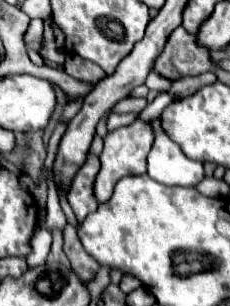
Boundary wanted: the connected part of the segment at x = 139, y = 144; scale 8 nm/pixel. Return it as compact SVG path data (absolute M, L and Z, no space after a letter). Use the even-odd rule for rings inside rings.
M137 118L133 124L111 130L105 136L105 148L101 152L101 170L95 178L95 198L99 202L107 202L113 194L113 186L117 184L117 180L121 180L123 176L135 176L135 174L143 174L147 172L147 154L151 150L151 144L155 140L153 134L153 124L145 122L141 118Z

